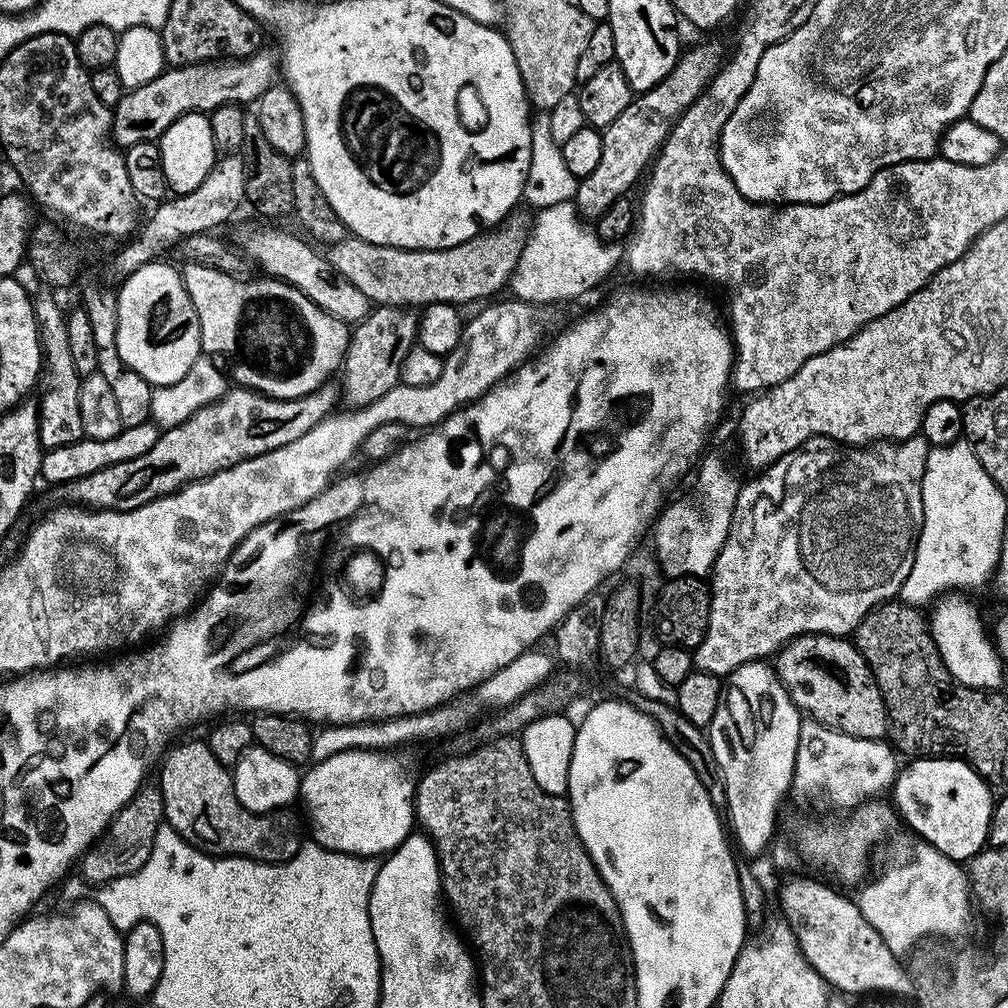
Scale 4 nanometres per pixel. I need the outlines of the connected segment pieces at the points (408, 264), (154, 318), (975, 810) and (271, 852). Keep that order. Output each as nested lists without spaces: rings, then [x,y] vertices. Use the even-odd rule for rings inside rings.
[[[513,211],[499,226],[482,230],[474,238],[449,248],[395,248],[349,235],[327,249],[330,266],[342,278],[354,282],[373,305],[412,308],[429,304],[465,306],[471,300],[487,301],[505,291],[526,246],[530,220]],[[488,296],[488,297],[487,297]]]
[[[153,262],[144,264],[138,270],[134,270],[130,275],[123,277],[121,288],[116,292],[116,352],[122,358],[122,362],[127,368],[133,368],[139,376],[146,378],[148,383],[157,386],[172,384],[178,382],[180,378],[190,371],[194,366],[194,362],[202,353],[200,351],[200,323],[198,322],[198,314],[194,310],[194,306],[190,302],[190,294],[186,294],[186,286],[184,285],[184,277],[179,271],[176,272],[168,264],[160,264],[164,262]]]
[[[916,758],[908,762],[905,768],[903,765],[899,769],[896,783],[890,789],[890,796],[893,796],[891,799],[899,819],[905,820],[920,835],[919,839],[923,843],[936,847],[952,860],[967,862],[988,844],[988,827],[994,807],[994,795],[988,788],[991,788],[989,781],[979,776],[964,760]]]
[[[203,739],[188,740],[185,744],[176,742],[165,751],[159,765],[160,781],[158,787],[164,803],[164,819],[187,844],[193,844],[213,856],[240,856],[243,860],[257,860],[260,864],[284,864],[294,854],[298,854],[301,844],[305,843],[306,832],[300,829],[300,820],[292,810],[274,812],[251,812],[238,802],[234,794],[231,771],[210,754]]]

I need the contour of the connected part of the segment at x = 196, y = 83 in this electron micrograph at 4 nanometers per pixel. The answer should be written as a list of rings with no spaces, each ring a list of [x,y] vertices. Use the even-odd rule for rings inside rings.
[[[261,47],[260,51],[252,56],[244,56],[240,60],[225,58],[223,60],[207,60],[201,64],[182,64],[179,66],[165,67],[154,82],[146,82],[146,86],[140,86],[123,93],[120,101],[112,108],[112,138],[121,149],[134,146],[138,142],[159,141],[160,136],[178,118],[182,118],[191,112],[213,112],[218,106],[238,104],[241,106],[251,105],[259,101],[261,94],[266,89],[273,87],[274,79],[278,76],[278,56],[268,49]]]

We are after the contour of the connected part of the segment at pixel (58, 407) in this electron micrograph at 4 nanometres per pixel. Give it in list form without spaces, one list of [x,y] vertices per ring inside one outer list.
[[[48,292],[35,293],[32,301],[34,314],[36,315],[36,325],[40,331],[40,347],[44,354],[44,367],[42,375],[38,381],[38,438],[41,449],[57,448],[58,446],[70,446],[74,442],[85,439],[82,430],[82,410],[80,409],[80,381],[82,377],[76,372],[73,355],[70,354],[69,335],[67,333],[67,322],[65,320],[65,309],[60,309],[60,304]]]

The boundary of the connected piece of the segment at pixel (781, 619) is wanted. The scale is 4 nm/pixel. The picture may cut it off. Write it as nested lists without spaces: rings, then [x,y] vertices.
[[[920,434],[912,436],[909,440],[848,447],[827,438],[813,438],[807,440],[802,448],[795,448],[793,452],[788,452],[769,464],[759,474],[753,475],[756,477],[749,484],[741,483],[729,534],[710,571],[710,618],[702,642],[692,652],[695,671],[727,678],[738,666],[751,660],[771,657],[788,641],[795,640],[798,636],[819,634],[847,637],[855,633],[856,627],[860,625],[862,618],[866,618],[870,609],[899,597],[900,587],[914,566],[916,544],[919,541],[920,528],[923,526],[922,484],[929,449],[928,441]]]

